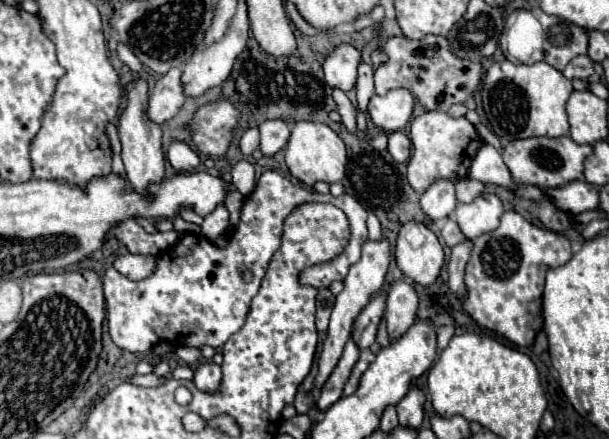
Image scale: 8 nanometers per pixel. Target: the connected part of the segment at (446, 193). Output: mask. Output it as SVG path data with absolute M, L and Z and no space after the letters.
M440 179L440 181L432 183L420 199L422 211L432 221L440 221L440 219L450 217L456 209L456 203L458 201L454 197L454 183L446 181L446 179Z

